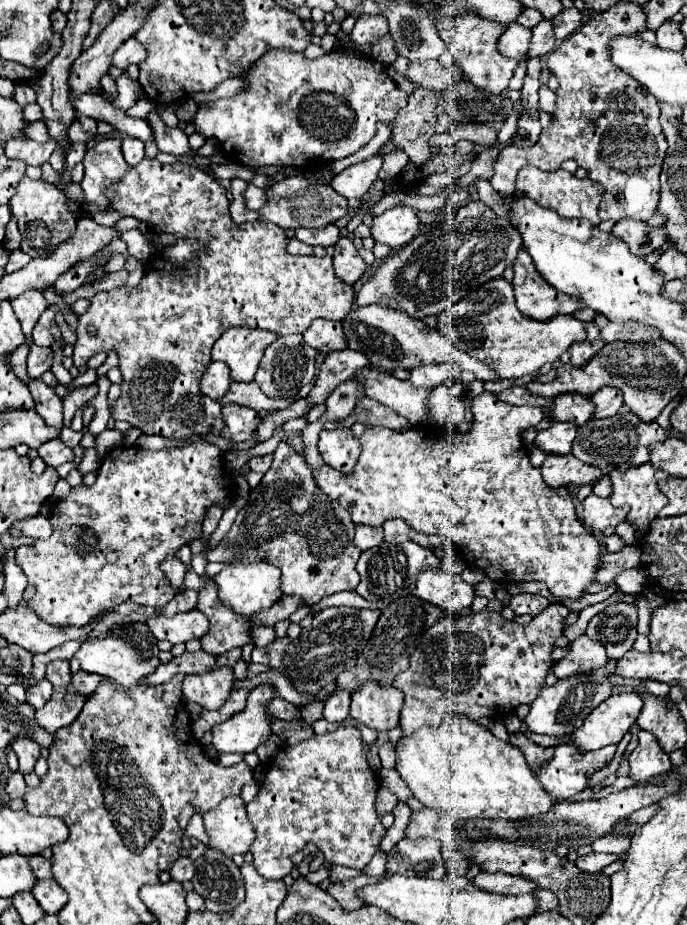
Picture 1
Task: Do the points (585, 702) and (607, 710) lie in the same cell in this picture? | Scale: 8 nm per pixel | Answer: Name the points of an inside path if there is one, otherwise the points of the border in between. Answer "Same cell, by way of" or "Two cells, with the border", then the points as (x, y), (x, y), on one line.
Two cells, with the border (572, 734), (572, 731), (583, 725), (584, 719), (602, 701), (605, 701), (613, 694)

